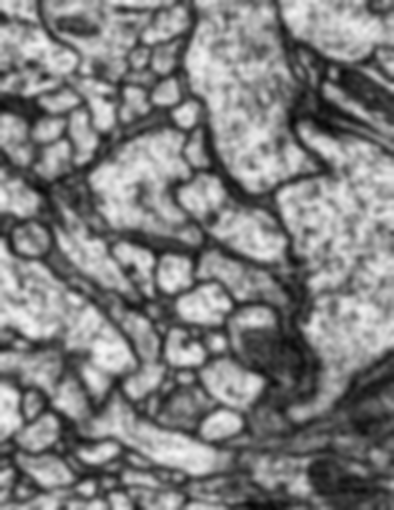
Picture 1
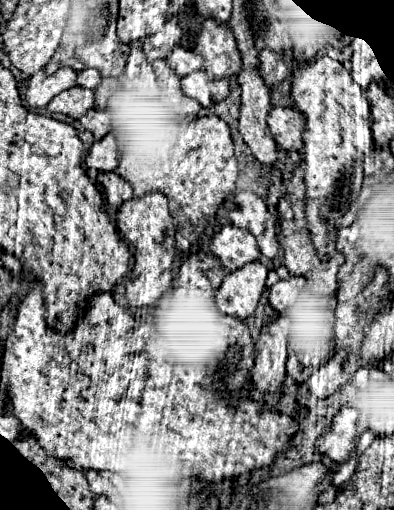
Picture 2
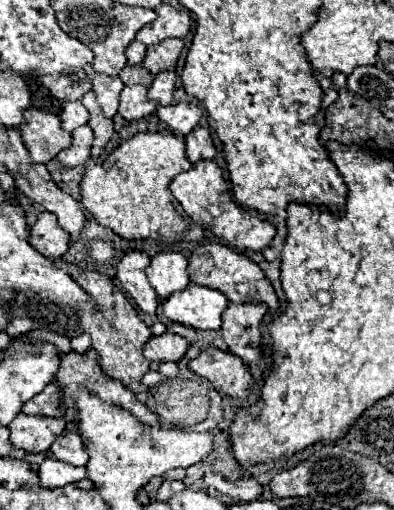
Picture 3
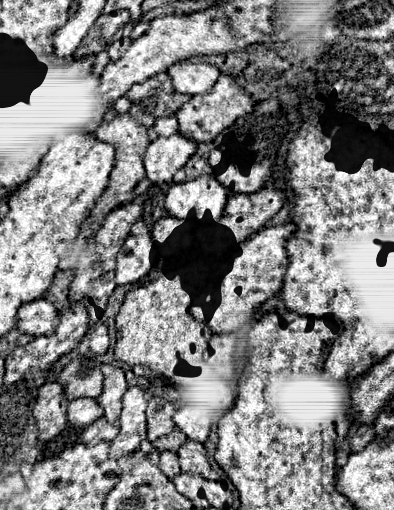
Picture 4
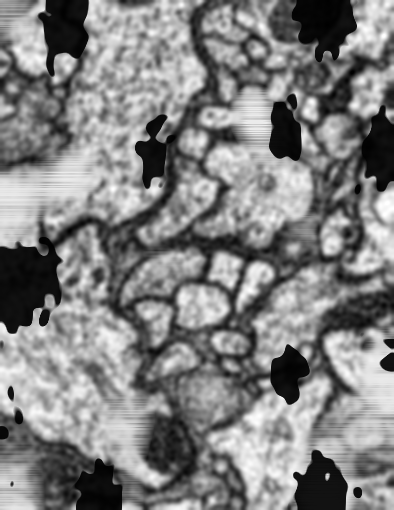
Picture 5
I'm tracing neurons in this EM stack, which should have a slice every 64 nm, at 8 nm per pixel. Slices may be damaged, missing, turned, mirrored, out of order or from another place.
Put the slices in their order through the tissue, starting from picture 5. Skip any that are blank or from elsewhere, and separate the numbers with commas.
5, 3, 2, 1, 4

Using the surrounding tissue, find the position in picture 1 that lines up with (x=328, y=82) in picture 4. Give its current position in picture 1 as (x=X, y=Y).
(x=359, y=399)

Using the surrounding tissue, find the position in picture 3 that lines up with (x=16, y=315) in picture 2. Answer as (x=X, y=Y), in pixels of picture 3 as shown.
(x=350, y=142)

